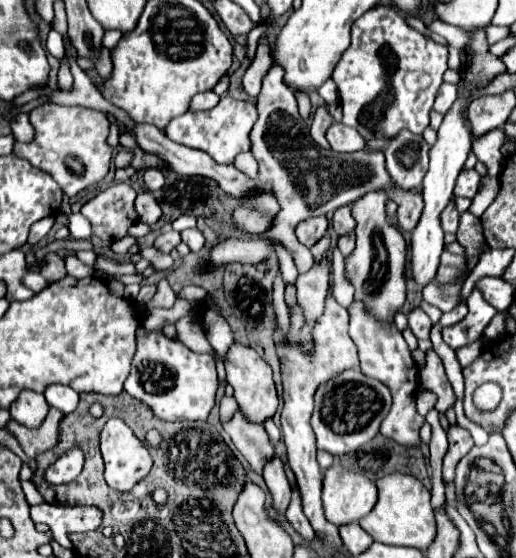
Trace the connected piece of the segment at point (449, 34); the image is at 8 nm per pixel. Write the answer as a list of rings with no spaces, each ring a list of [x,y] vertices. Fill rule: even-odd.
[[[441,20],[431,22],[427,28],[429,28],[429,32],[439,34],[441,38],[447,40],[447,50],[449,50],[449,68],[459,70],[459,62],[461,62],[461,60],[459,60],[459,52],[461,52],[461,48],[467,44],[469,36],[467,36],[461,28],[451,26],[451,24],[445,24],[445,22],[441,22]]]

